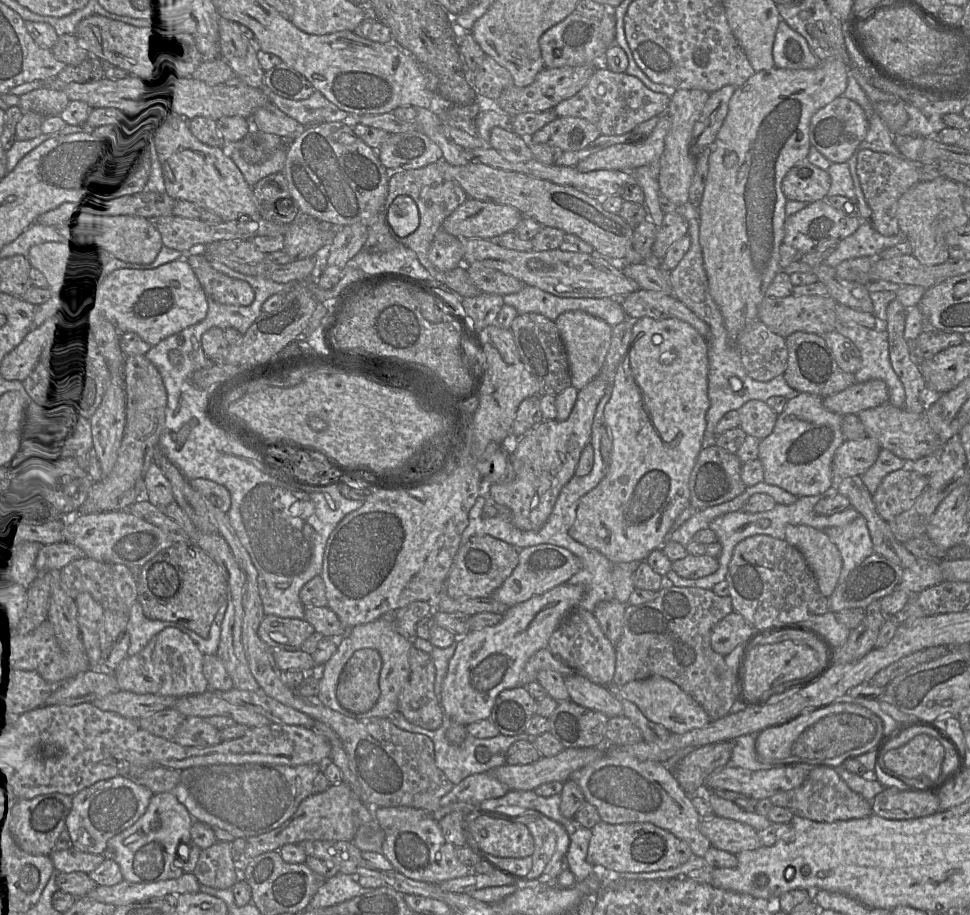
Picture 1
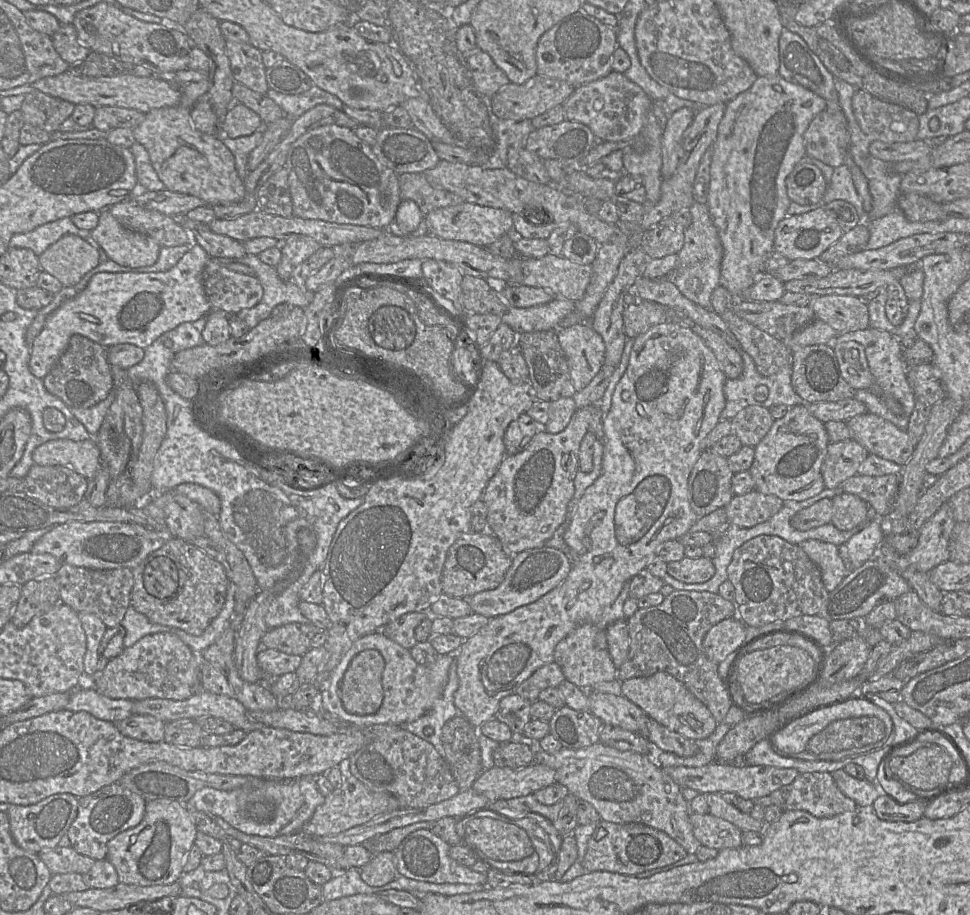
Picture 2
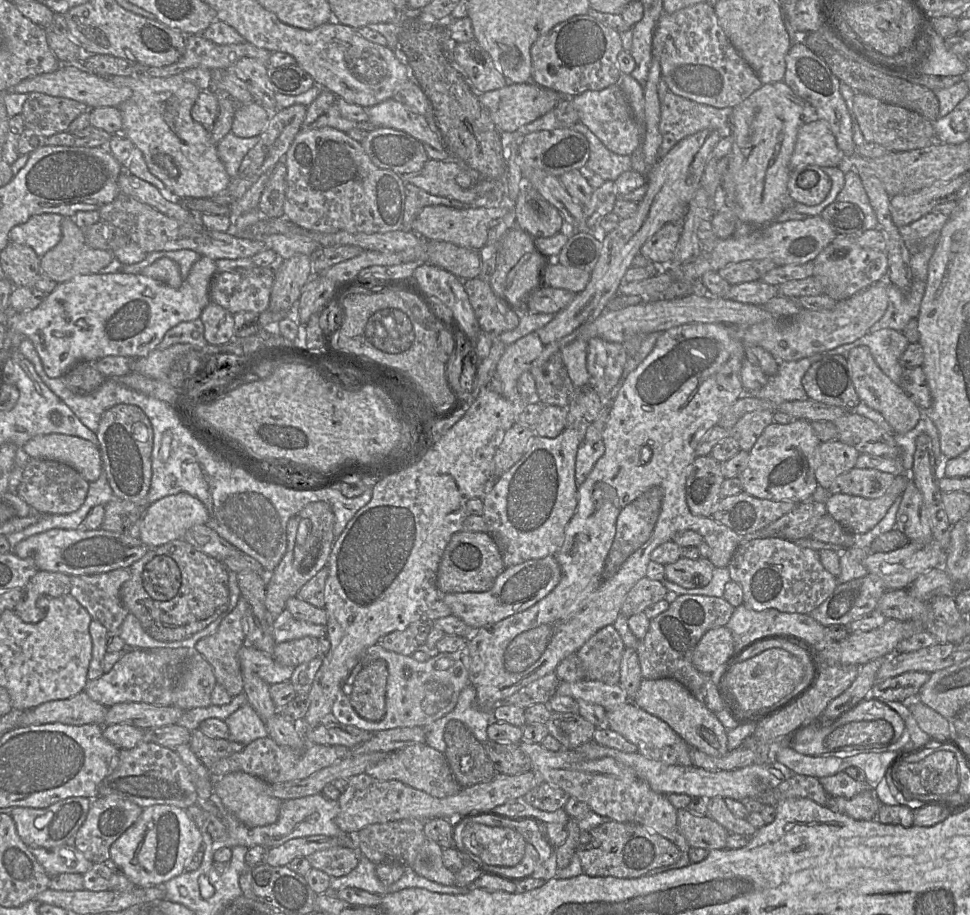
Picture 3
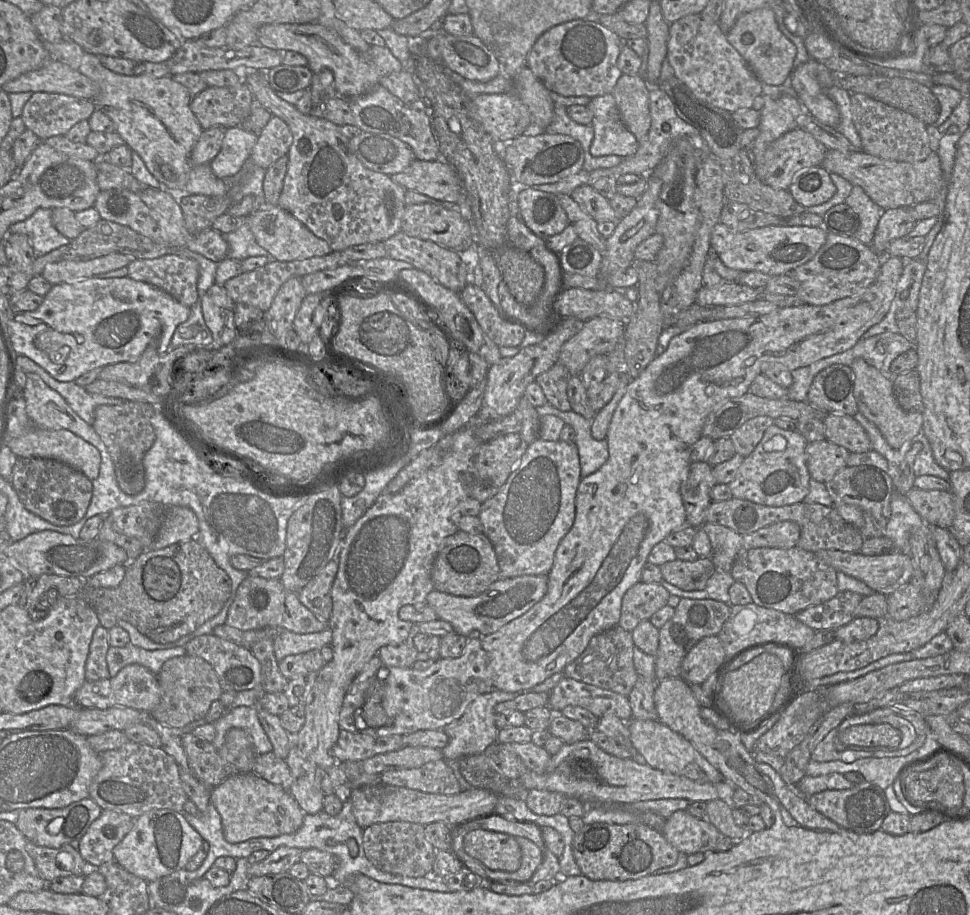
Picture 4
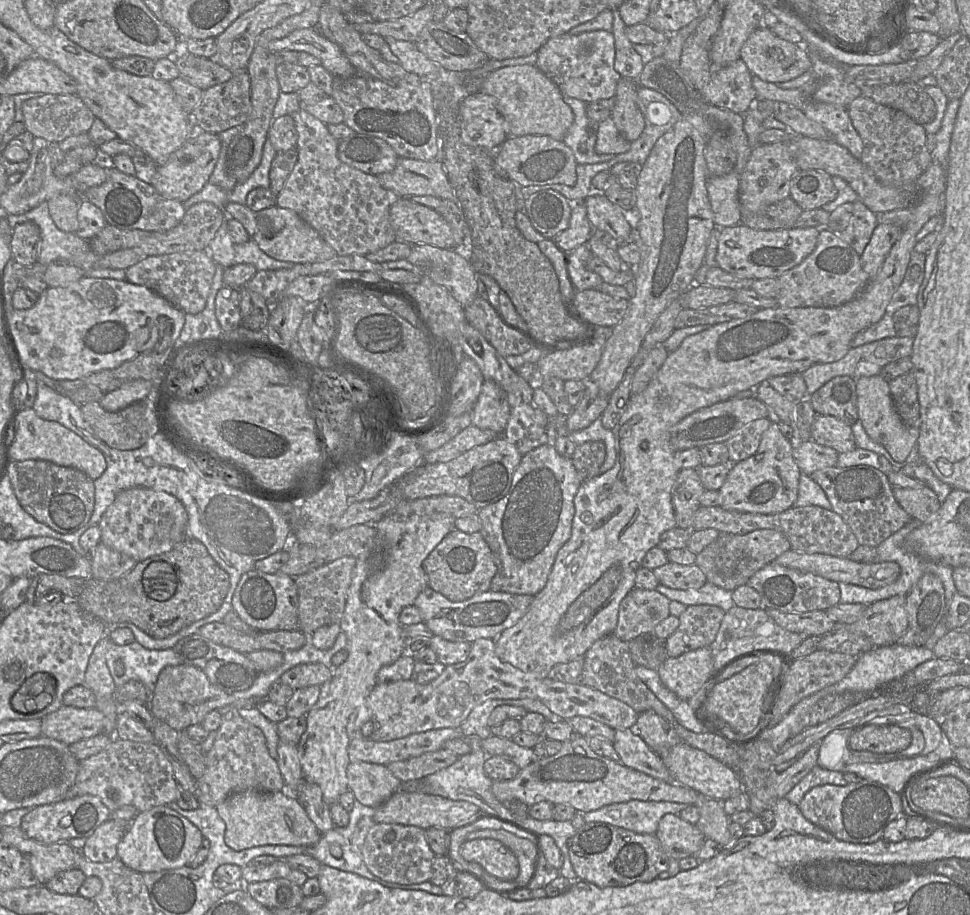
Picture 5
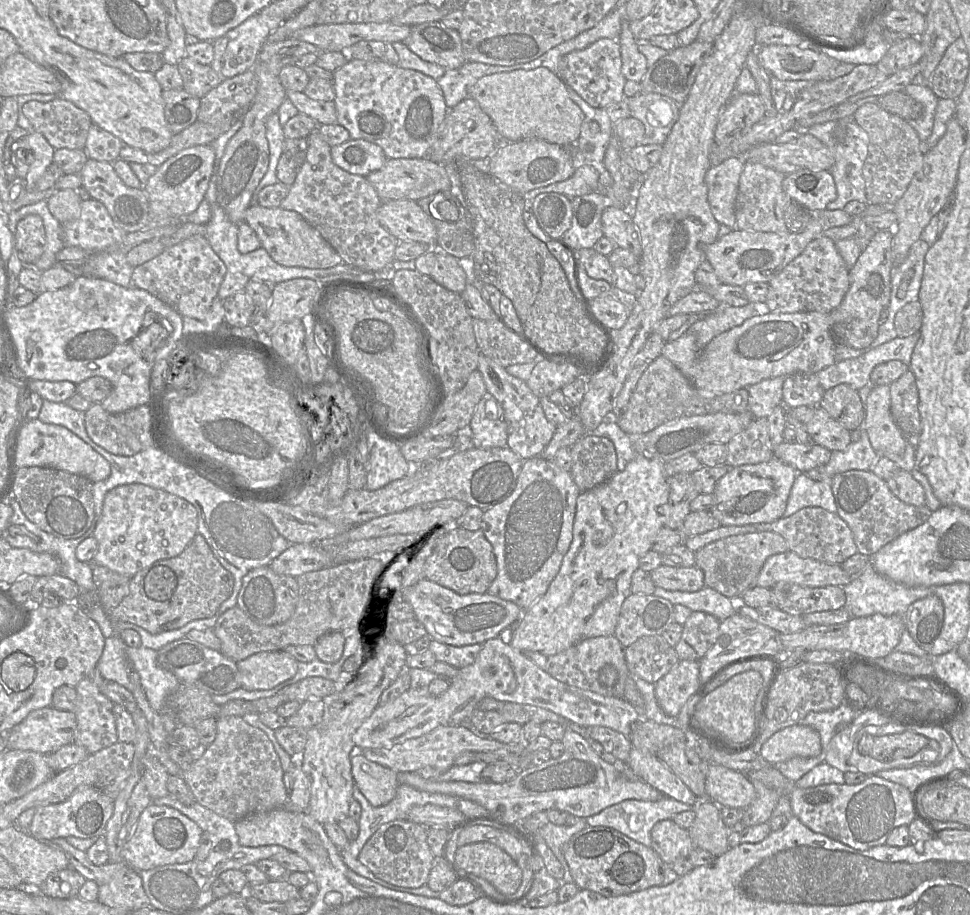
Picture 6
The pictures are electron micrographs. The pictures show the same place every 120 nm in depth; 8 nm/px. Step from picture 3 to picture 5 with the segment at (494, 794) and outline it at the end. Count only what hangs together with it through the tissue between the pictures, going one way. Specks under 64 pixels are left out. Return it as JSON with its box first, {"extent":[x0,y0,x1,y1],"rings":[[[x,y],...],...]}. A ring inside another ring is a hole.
{"extent":[373,790,481,831],"rings":[[[399,790],[375,809],[373,820],[376,824],[388,823],[415,826],[424,831],[429,828],[442,828],[445,830],[453,826],[471,824],[479,812],[481,810],[476,805],[466,801],[454,801],[440,796]]]}

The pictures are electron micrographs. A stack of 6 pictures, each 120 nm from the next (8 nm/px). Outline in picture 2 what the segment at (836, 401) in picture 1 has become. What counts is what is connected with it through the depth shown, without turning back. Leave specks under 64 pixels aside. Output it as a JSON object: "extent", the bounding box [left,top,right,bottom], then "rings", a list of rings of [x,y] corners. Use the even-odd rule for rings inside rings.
{"extent":[805,398,867,423],"rings":[[[853,398],[834,402],[805,403],[808,411],[822,423],[829,421],[847,421],[854,416],[867,412],[865,404]]]}

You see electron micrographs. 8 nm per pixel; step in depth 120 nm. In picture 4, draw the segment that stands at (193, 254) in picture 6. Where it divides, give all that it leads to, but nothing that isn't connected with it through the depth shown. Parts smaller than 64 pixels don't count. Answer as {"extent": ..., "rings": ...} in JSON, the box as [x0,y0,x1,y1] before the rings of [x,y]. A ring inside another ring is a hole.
{"extent":[127,254,199,308],"rings":[[[167,254],[154,259],[134,259],[127,268],[131,279],[151,284],[189,308],[198,300],[199,268],[192,259]]]}

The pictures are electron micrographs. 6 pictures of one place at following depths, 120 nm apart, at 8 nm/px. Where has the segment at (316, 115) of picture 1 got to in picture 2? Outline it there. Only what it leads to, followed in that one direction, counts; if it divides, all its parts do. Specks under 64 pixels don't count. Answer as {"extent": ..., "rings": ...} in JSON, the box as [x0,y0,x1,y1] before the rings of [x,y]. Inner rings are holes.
{"extent":[266,85,343,117],"rings":[[[315,85],[301,94],[283,94],[269,88],[266,95],[290,117],[299,117],[318,104],[327,104],[343,111],[339,98]]]}

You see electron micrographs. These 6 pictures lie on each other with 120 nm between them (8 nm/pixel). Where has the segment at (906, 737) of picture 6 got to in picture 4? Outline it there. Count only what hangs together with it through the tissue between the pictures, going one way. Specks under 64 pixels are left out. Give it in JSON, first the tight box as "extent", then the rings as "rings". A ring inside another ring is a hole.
{"extent":[838,723,902,747],"rings":[[[888,723],[858,724],[841,731],[838,739],[845,745],[897,747],[902,733]]]}

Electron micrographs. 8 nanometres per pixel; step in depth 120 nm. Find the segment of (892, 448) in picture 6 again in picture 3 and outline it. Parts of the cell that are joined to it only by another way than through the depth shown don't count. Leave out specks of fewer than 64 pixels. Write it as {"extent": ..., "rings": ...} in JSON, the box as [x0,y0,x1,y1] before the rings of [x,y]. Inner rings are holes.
{"extent":[846,346,921,434],"rings":[[[858,346],[849,351],[846,360],[850,376],[859,400],[879,412],[895,433],[905,434],[916,427],[921,417],[920,408],[910,399],[903,389],[893,383],[876,364],[867,346]]]}

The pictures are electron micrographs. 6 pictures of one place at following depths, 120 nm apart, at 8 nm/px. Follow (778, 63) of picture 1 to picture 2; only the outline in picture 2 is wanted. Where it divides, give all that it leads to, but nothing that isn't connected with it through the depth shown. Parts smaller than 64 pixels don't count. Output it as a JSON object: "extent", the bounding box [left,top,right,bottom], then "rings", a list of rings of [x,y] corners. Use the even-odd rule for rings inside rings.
{"extent":[778,28,841,109],"rings":[[[783,28],[779,38],[778,74],[789,82],[801,85],[826,101],[826,109],[841,109],[835,87],[836,78],[797,34]]]}

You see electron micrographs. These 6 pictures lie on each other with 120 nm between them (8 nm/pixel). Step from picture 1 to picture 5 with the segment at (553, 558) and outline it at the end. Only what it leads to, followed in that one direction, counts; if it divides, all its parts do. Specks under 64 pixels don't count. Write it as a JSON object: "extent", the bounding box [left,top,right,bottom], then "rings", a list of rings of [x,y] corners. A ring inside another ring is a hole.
{"extent":[415,586,534,643],"rings":[[[429,586],[416,598],[415,605],[421,612],[423,622],[433,635],[451,642],[472,643],[480,638],[495,640],[502,631],[515,625],[525,614],[534,596],[487,590],[471,598],[453,602]]]}

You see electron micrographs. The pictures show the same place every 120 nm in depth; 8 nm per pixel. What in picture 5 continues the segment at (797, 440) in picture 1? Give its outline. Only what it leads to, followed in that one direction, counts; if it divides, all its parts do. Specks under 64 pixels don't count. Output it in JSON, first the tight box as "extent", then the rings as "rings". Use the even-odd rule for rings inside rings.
{"extent":[718,420,801,514],"rings":[[[772,420],[771,425],[762,433],[757,452],[749,458],[737,462],[728,473],[722,487],[718,490],[720,496],[719,506],[732,511],[776,514],[791,508],[797,499],[801,470],[793,457],[794,443],[787,439],[780,431],[778,421]]]}

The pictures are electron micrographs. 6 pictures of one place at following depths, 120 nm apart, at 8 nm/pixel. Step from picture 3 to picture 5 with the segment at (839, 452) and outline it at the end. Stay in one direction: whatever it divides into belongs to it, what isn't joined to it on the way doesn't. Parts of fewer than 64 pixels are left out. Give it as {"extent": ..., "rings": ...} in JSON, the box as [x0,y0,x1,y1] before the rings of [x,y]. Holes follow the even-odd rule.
{"extent":[792,439,839,476],"rings":[[[812,439],[796,442],[792,453],[801,472],[809,476],[817,470],[836,466],[839,455],[835,449]]]}

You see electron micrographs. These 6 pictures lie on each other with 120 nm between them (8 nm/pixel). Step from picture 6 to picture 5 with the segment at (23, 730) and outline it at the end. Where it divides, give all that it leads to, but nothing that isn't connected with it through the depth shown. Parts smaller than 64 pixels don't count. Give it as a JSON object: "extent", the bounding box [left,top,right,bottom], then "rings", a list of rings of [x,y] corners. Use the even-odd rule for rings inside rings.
{"extent":[41,706,104,745],"rings":[[[62,706],[42,718],[41,735],[70,745],[104,732],[104,715],[96,708]]]}

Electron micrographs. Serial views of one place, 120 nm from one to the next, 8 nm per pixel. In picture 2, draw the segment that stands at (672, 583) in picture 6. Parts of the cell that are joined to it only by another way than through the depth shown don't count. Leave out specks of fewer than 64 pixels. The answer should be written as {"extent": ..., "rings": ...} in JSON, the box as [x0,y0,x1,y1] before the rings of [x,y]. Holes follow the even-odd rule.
{"extent":[667,556,715,584],"rings":[[[701,556],[667,563],[667,573],[673,578],[686,584],[704,583],[715,574],[712,559]]]}

